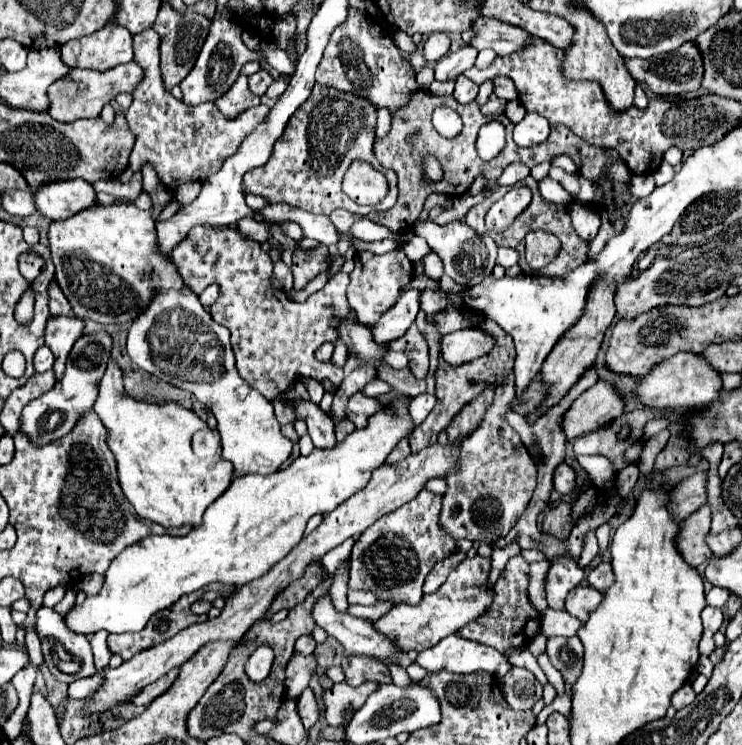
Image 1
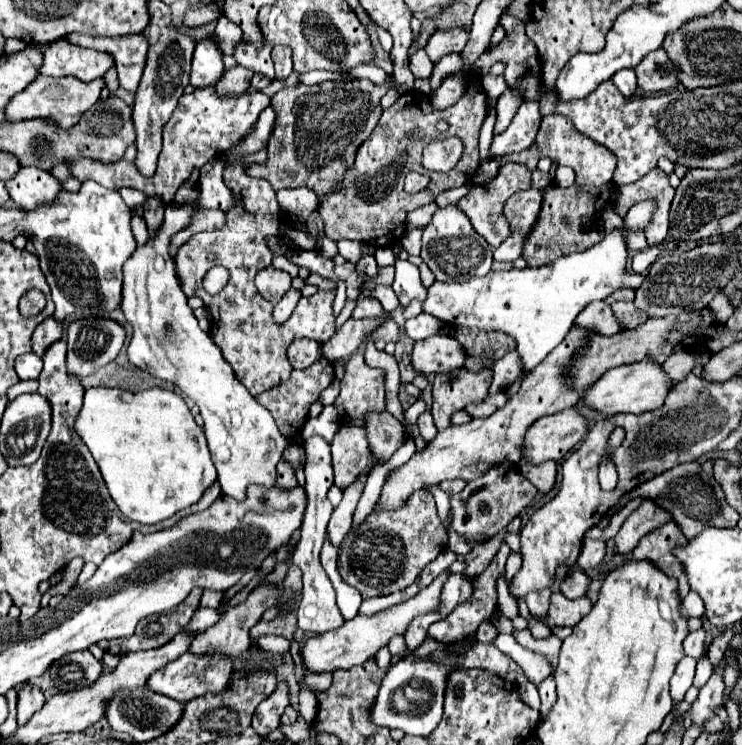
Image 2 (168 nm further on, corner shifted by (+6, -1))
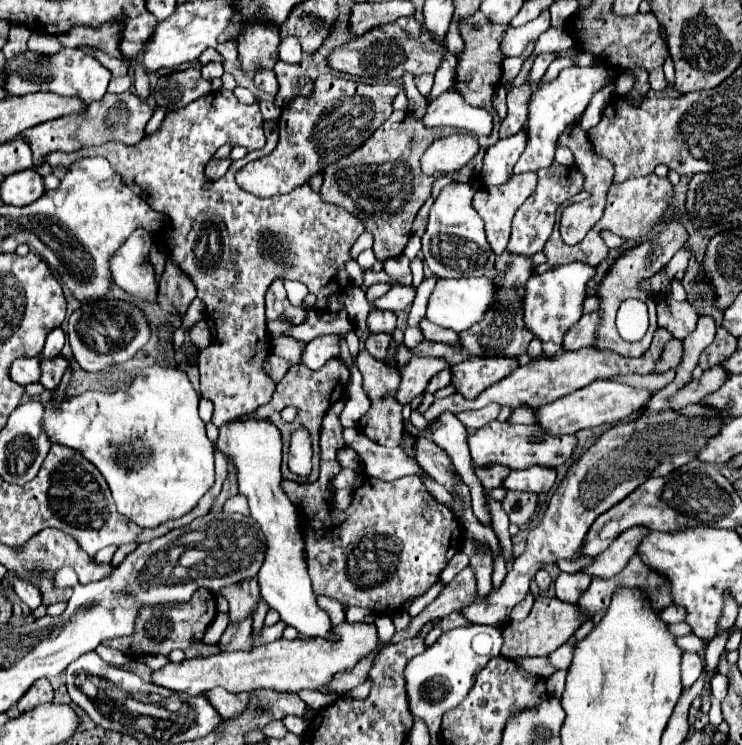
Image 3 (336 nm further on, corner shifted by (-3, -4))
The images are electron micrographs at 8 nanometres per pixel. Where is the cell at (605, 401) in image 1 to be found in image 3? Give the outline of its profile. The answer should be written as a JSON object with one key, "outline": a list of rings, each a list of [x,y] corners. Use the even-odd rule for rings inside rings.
{"outline":[[[490,421],[488,425],[476,429],[468,435],[468,447],[472,455],[472,463],[488,469],[492,465],[504,465],[508,469],[526,469],[530,465],[542,465],[542,467],[558,467],[566,463],[566,459],[572,455],[576,447],[574,435],[560,435],[560,437],[546,437],[540,443],[532,443],[528,437],[536,433],[538,429],[534,425],[508,425],[500,421]]]}

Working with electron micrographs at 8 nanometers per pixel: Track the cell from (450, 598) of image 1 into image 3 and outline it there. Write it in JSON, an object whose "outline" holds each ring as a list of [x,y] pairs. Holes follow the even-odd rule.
{"outline":[[[344,621],[334,631],[340,635],[338,641],[306,639],[306,637],[298,637],[294,641],[278,639],[274,643],[256,647],[252,651],[230,651],[210,657],[194,657],[194,659],[184,659],[178,665],[168,663],[152,673],[152,683],[188,695],[204,695],[214,687],[224,687],[228,693],[242,693],[242,691],[250,693],[256,689],[298,693],[302,689],[318,689],[326,685],[338,671],[352,669],[362,657],[376,651],[378,635],[374,625],[366,623],[352,625]]]}

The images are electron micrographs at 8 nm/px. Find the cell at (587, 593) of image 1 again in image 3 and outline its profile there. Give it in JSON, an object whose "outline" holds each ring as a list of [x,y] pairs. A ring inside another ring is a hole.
{"outline":[[[540,593],[534,601],[534,607],[530,615],[524,621],[508,621],[502,625],[502,637],[504,645],[500,655],[506,659],[520,659],[520,657],[548,657],[552,651],[556,651],[560,645],[564,645],[574,631],[582,625],[584,619],[580,619],[580,613],[576,611],[576,605],[558,601],[550,593]]]}

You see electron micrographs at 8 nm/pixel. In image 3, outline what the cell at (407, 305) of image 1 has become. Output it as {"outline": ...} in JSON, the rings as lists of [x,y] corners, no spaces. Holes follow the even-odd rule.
{"outline":[[[322,335],[322,337],[316,337],[310,343],[306,343],[306,347],[302,351],[302,357],[300,357],[300,365],[316,371],[328,359],[338,357],[340,355],[338,339],[340,339],[340,335]]]}

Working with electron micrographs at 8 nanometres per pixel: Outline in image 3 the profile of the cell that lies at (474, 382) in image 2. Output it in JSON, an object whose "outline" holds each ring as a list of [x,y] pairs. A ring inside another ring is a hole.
{"outline":[[[470,357],[452,365],[452,383],[460,395],[474,399],[486,387],[508,377],[514,369],[518,369],[518,357]]]}

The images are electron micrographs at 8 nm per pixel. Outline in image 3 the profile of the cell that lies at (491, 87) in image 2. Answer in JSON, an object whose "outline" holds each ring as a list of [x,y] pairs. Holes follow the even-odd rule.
{"outline":[[[542,53],[542,57],[538,57],[538,59],[536,59],[536,63],[534,63],[534,67],[532,67],[530,83],[532,83],[532,81],[536,81],[536,79],[540,79],[540,77],[546,73],[548,65],[550,65],[556,57],[558,57],[558,53]]]}

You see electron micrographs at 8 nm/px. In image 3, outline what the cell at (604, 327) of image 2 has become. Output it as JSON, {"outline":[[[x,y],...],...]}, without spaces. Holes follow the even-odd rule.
{"outline":[[[598,313],[582,315],[580,321],[572,325],[572,329],[568,329],[568,333],[564,335],[564,349],[584,349],[592,345],[592,341],[596,339],[594,333],[598,329],[598,321]]]}

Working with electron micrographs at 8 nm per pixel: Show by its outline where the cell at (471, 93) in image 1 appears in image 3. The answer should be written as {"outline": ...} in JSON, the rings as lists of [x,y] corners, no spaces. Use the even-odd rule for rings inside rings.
{"outline":[[[444,91],[438,99],[428,103],[426,115],[422,117],[424,127],[458,127],[476,135],[488,135],[492,131],[492,115],[484,109],[468,105],[460,93]]]}

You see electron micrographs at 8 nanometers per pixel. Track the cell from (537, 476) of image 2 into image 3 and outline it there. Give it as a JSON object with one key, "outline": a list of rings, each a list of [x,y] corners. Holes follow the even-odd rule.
{"outline":[[[528,467],[510,471],[508,477],[504,477],[504,489],[512,491],[532,491],[532,493],[548,493],[550,487],[556,481],[556,471],[550,467]]]}

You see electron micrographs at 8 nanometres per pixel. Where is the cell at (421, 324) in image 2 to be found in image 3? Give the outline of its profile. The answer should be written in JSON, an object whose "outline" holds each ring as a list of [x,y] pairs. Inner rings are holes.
{"outline":[[[408,327],[408,329],[404,331],[404,345],[406,345],[406,347],[416,347],[418,341],[424,341],[422,331],[420,331],[418,327]]]}

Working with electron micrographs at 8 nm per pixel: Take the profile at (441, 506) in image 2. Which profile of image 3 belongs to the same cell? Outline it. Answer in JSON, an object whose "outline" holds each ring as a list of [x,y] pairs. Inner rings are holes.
{"outline":[[[344,429],[344,439],[346,445],[352,447],[364,461],[364,471],[380,481],[394,481],[398,477],[404,475],[422,475],[422,467],[416,465],[416,459],[408,457],[404,453],[404,449],[394,447],[380,447],[374,441],[370,441],[368,437],[364,437],[364,433],[360,433],[358,429]]]}

